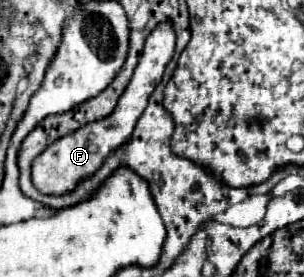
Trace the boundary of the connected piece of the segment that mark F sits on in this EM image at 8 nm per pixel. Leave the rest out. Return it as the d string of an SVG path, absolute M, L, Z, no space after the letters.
M163 22L147 36L143 54L141 54L139 64L135 68L135 74L133 74L129 86L125 88L125 94L121 96L121 102L117 102L117 108L113 110L113 114L109 114L109 118L91 122L89 126L83 126L81 130L77 130L71 136L59 138L43 154L39 154L35 158L35 162L33 162L33 184L41 194L63 196L63 194L73 192L79 182L91 178L103 166L103 162L113 154L113 150L131 142L131 134L135 130L135 124L141 118L141 114L145 112L149 96L153 94L155 86L161 82L163 72L173 58L173 50L175 50L173 28L169 26L169 22Z

